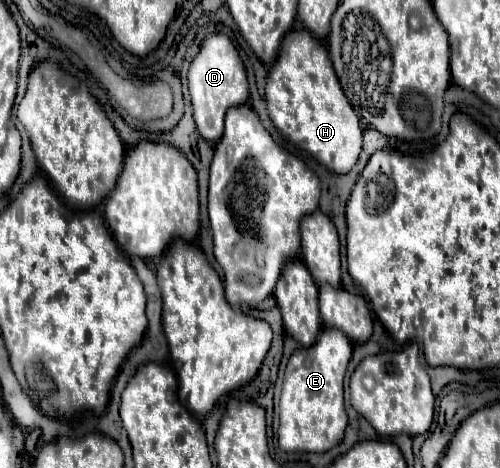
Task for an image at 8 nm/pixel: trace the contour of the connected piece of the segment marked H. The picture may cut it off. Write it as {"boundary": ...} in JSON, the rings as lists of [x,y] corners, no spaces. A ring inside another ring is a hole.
{"boundary":[[[294,28],[284,36],[280,56],[266,78],[266,104],[270,120],[284,138],[310,152],[336,174],[352,170],[362,152],[360,120],[346,96],[342,96],[328,50],[306,28]]]}

